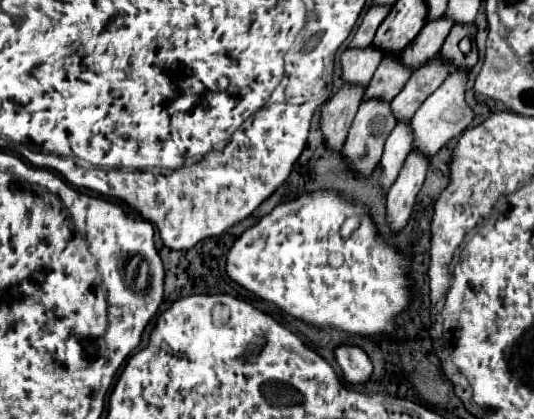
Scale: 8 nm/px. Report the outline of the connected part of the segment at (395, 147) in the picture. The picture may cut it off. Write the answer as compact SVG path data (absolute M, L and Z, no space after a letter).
M410 122L408 124L396 124L396 128L390 132L386 146L384 146L384 154L382 154L382 184L386 188L390 188L404 164L404 158L408 156L408 152L412 150L412 128Z

